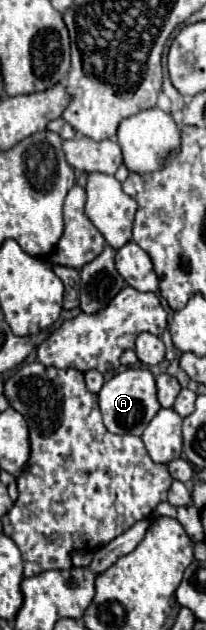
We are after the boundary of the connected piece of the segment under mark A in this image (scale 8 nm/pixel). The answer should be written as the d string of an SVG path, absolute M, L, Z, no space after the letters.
M148 369L120 371L110 381L104 383L102 391L98 393L98 401L106 429L116 435L142 435L146 425L154 419L154 413L158 413L160 409L160 403L156 399L154 375Z

